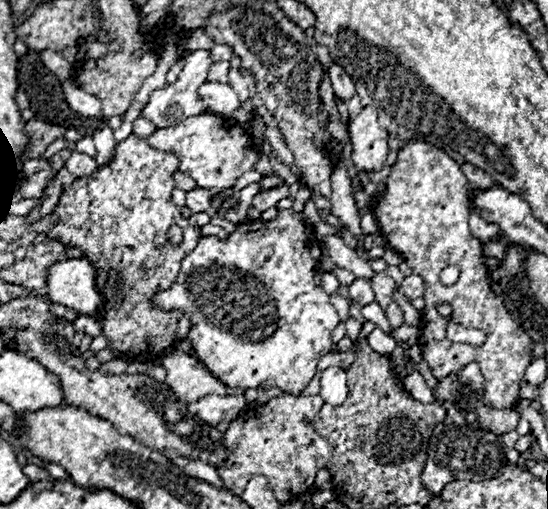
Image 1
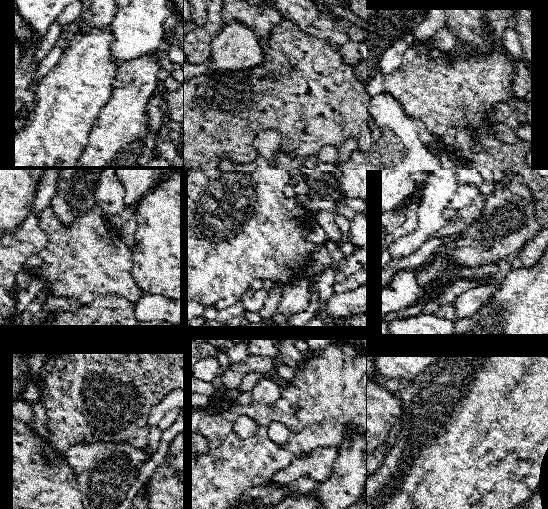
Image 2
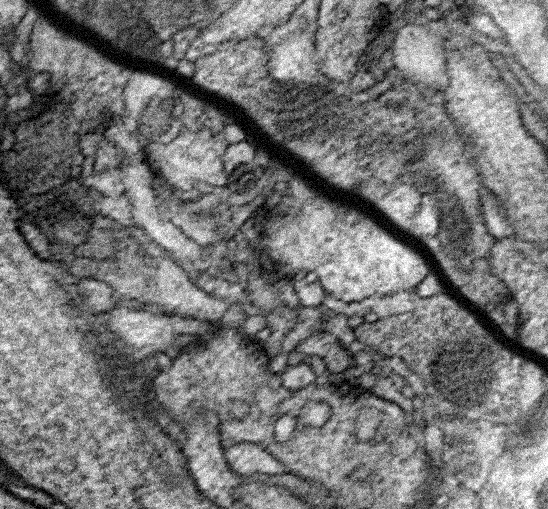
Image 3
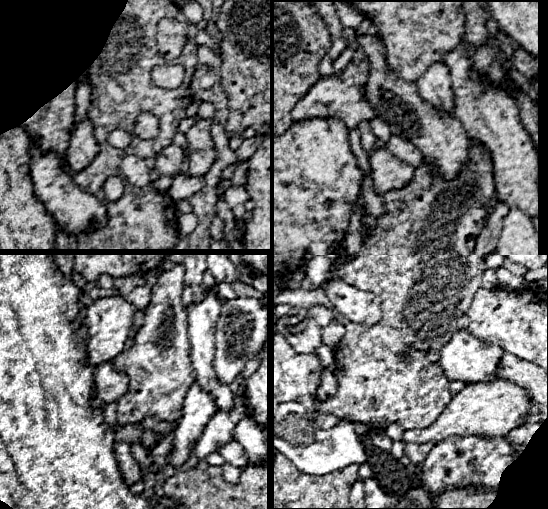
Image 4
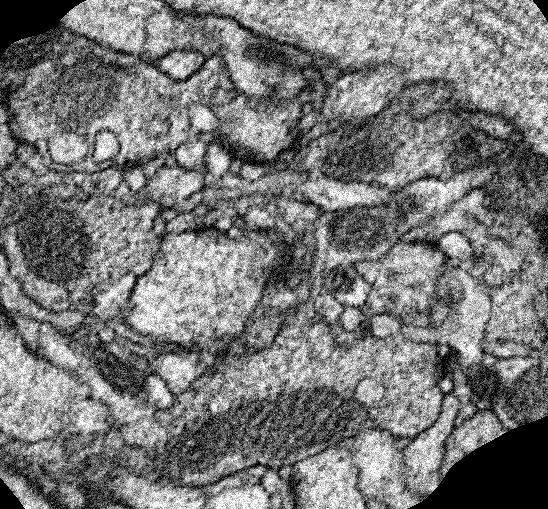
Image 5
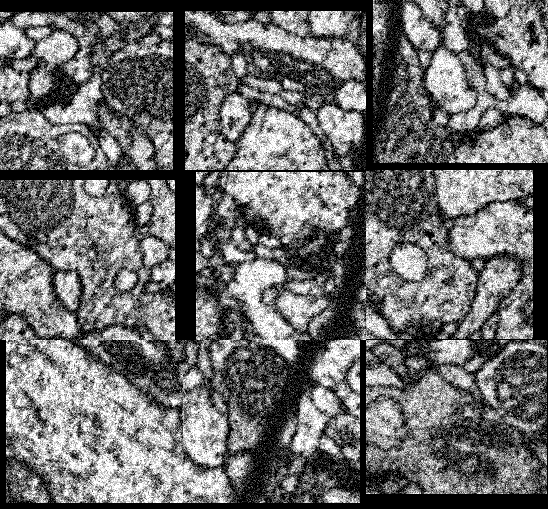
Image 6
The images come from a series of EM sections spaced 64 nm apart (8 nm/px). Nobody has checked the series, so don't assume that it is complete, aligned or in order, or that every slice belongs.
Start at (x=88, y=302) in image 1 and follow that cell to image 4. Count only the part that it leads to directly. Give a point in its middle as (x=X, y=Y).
(x=464, y=357)

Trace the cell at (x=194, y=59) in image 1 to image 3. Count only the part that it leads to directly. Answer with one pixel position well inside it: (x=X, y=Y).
(x=148, y=99)

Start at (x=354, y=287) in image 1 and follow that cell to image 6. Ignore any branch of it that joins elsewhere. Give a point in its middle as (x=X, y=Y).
(x=170, y=272)

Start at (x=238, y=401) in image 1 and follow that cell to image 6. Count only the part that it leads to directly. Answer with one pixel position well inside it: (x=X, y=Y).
(x=352, y=97)

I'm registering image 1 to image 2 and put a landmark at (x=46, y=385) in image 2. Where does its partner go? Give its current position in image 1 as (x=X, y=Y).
(x=371, y=503)

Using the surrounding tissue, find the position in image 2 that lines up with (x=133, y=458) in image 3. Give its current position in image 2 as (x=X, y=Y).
(x=418, y=479)

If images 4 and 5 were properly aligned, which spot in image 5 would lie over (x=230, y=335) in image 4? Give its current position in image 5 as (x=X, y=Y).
(x=356, y=222)

